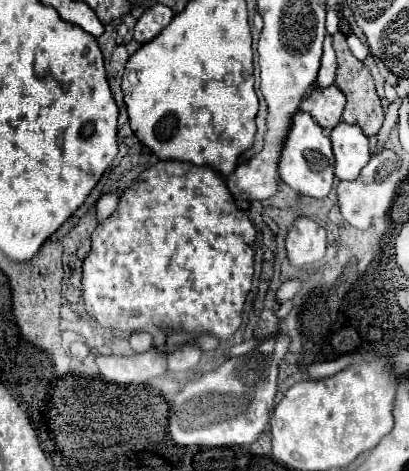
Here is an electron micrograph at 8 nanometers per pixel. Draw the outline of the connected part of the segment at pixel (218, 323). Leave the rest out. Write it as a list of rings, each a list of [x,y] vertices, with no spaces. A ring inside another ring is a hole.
[[[158,161],[154,167],[148,167],[144,173],[140,173],[138,181],[134,187],[126,189],[124,195],[120,197],[118,209],[104,219],[102,223],[96,225],[90,241],[92,249],[88,257],[82,263],[82,297],[84,297],[84,309],[86,313],[104,329],[112,329],[118,333],[150,333],[154,337],[154,349],[158,353],[172,353],[174,349],[182,345],[194,345],[200,335],[214,335],[218,341],[228,341],[242,325],[242,311],[246,297],[252,289],[252,275],[254,275],[254,241],[256,241],[256,227],[250,221],[248,213],[240,207],[236,207],[226,181],[218,171],[214,171],[208,165],[192,165],[192,163],[182,163],[182,161]]]

